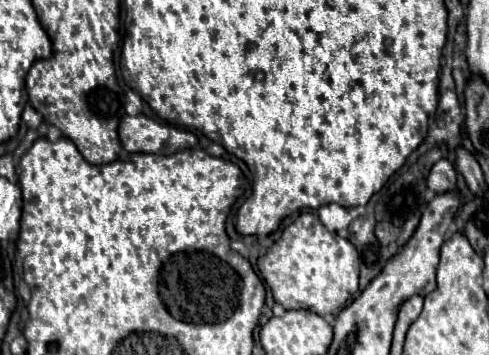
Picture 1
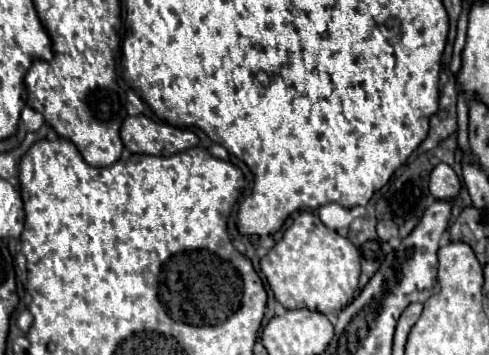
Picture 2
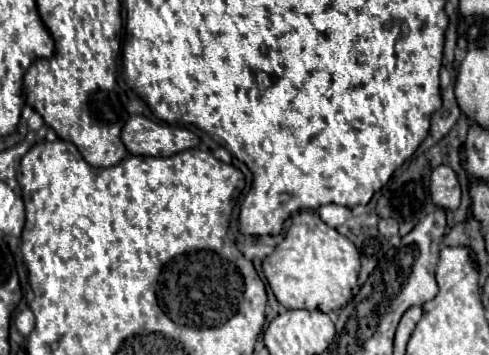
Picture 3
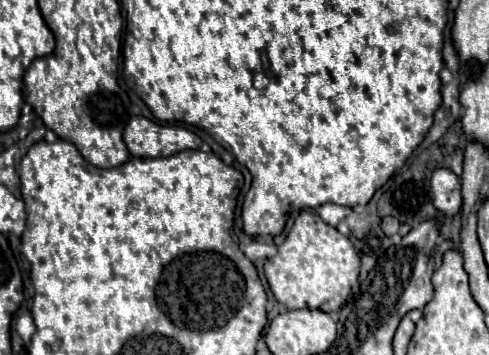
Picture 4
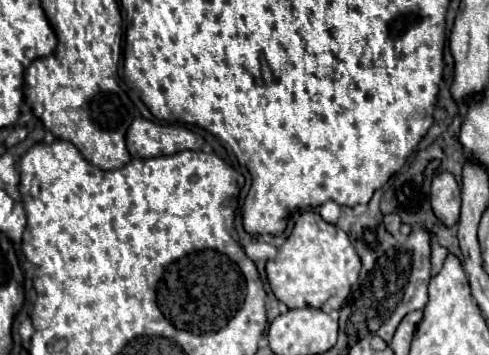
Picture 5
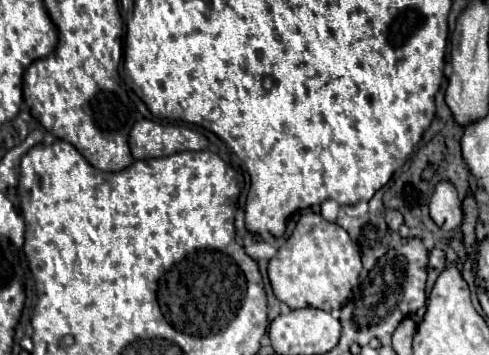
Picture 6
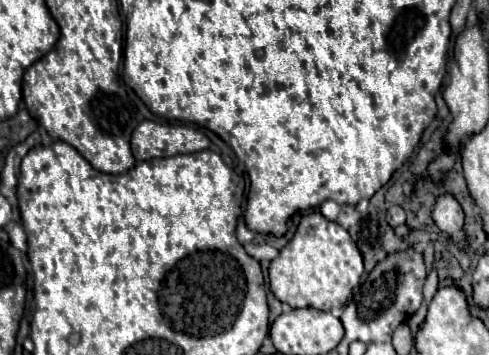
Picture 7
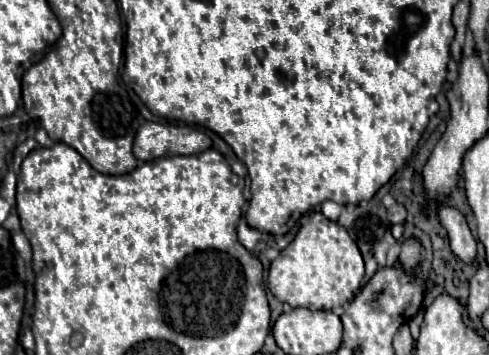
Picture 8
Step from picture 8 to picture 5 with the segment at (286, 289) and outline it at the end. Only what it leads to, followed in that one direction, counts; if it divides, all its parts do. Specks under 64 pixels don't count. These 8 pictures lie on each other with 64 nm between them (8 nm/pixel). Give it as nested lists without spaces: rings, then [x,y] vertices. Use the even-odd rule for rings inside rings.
[[[314,210],[302,212],[292,234],[278,248],[276,258],[266,262],[266,274],[274,296],[288,308],[320,308],[324,312],[340,310],[352,284],[360,274],[360,258],[344,230],[322,220]]]

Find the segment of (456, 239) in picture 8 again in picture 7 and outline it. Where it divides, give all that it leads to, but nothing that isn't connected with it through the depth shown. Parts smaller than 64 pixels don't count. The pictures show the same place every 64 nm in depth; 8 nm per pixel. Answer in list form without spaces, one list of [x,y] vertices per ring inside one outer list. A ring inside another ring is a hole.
[[[444,194],[444,196],[438,196],[438,198],[436,198],[434,210],[432,210],[432,218],[434,218],[436,226],[438,226],[442,232],[448,232],[448,236],[450,236],[460,248],[466,246],[464,232],[462,232],[464,212],[462,212],[458,200],[456,200],[452,194]]]

